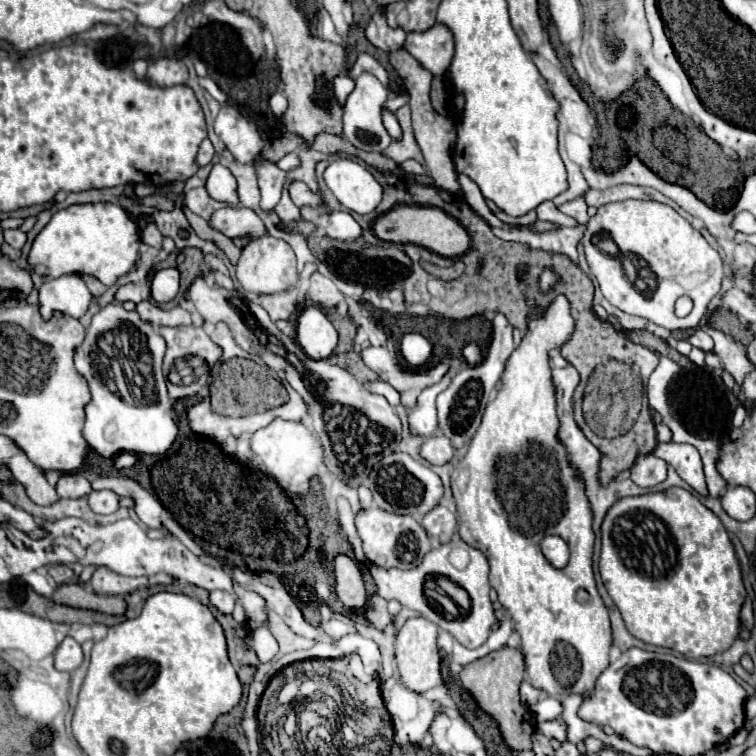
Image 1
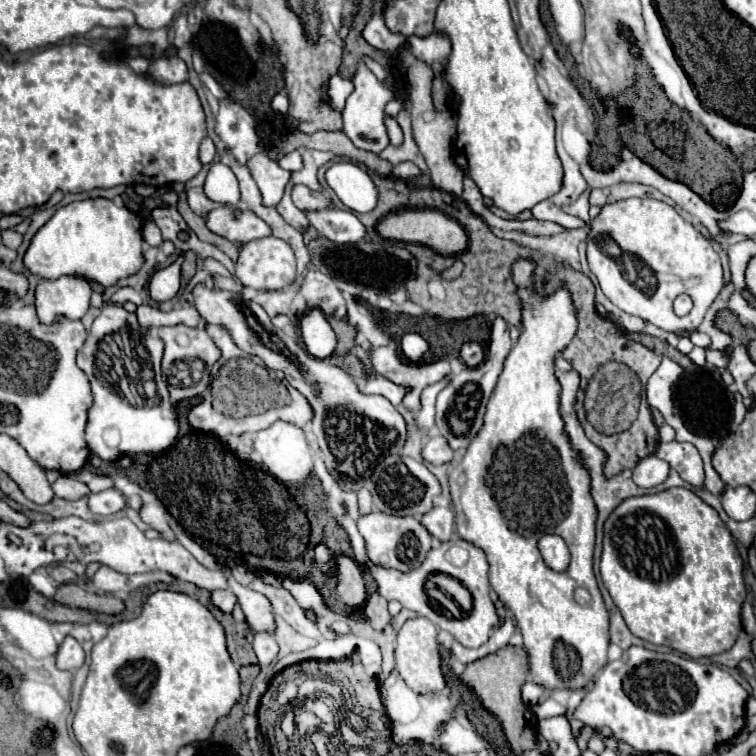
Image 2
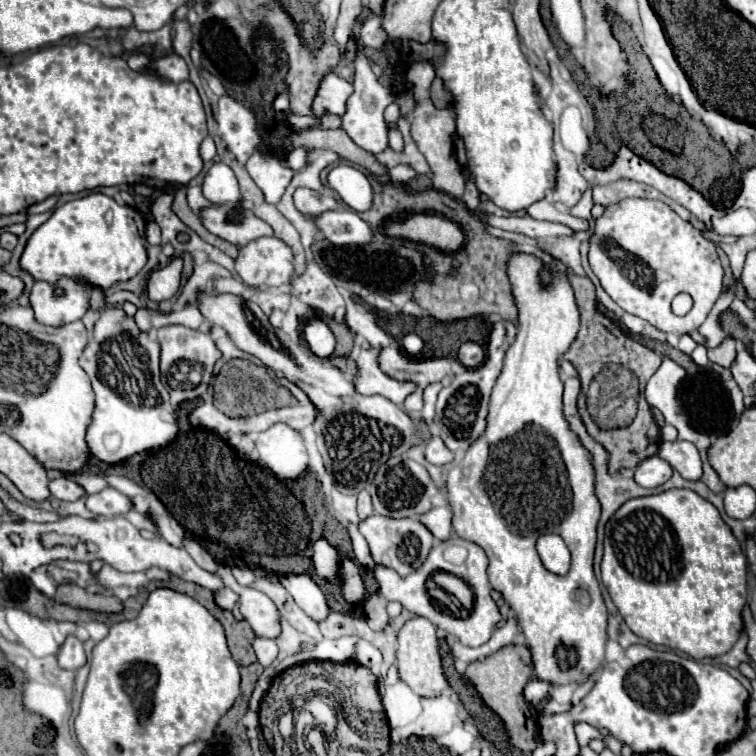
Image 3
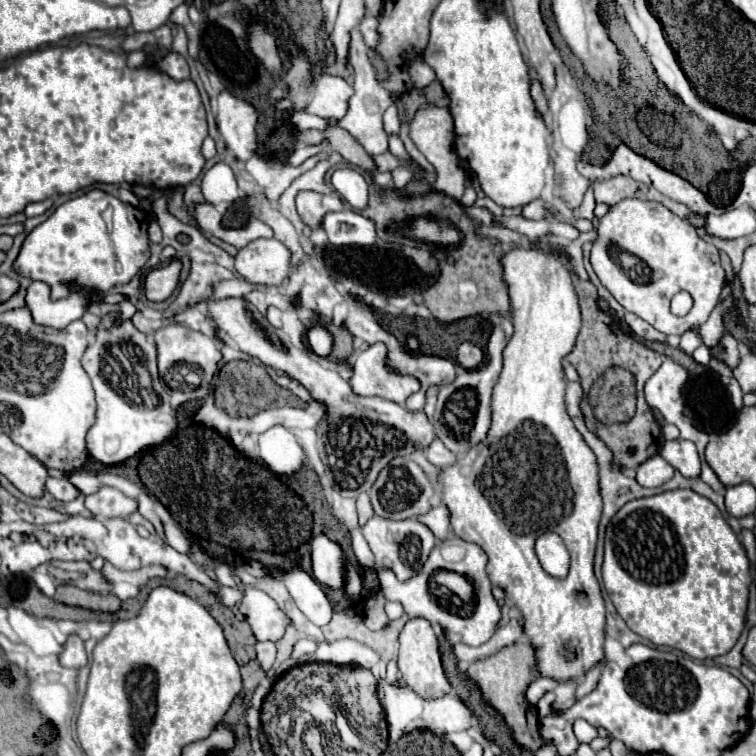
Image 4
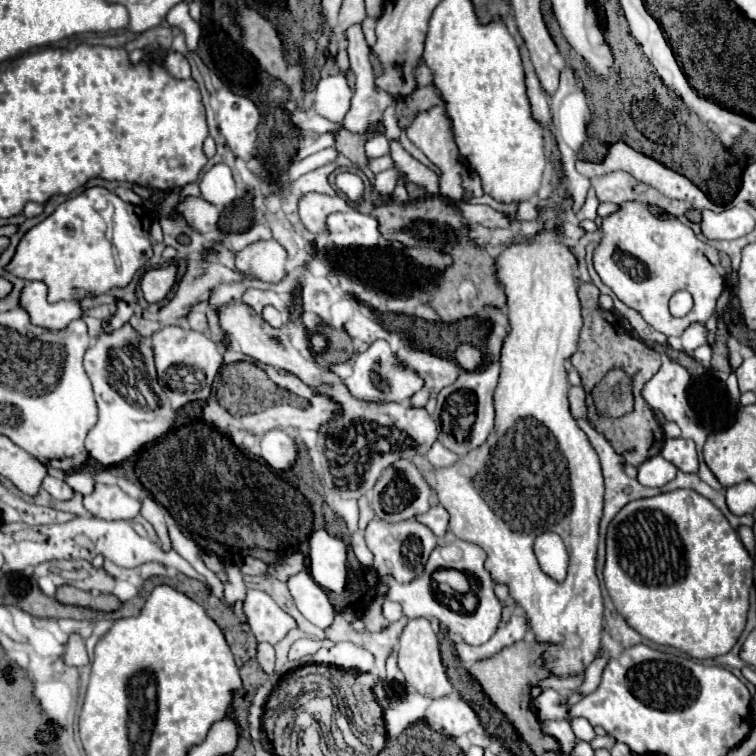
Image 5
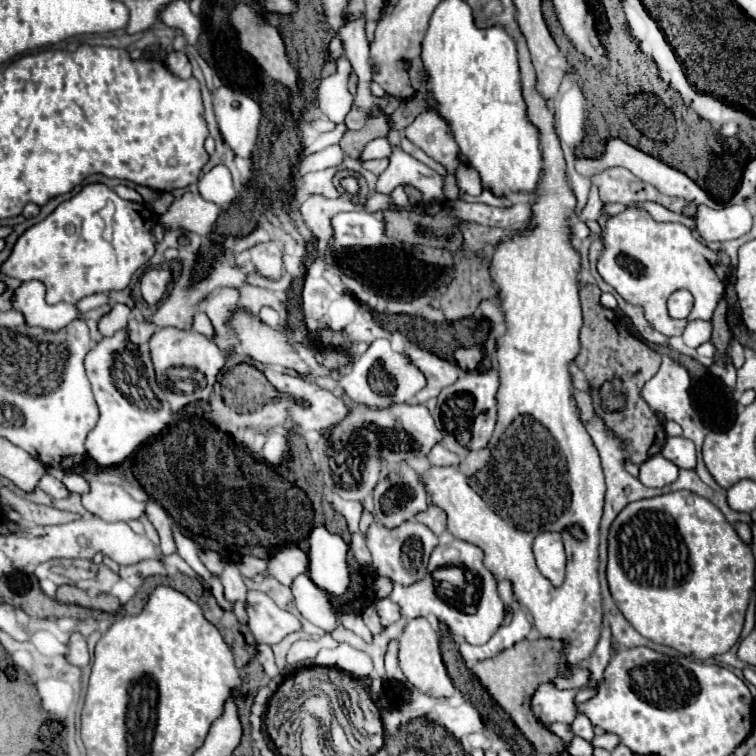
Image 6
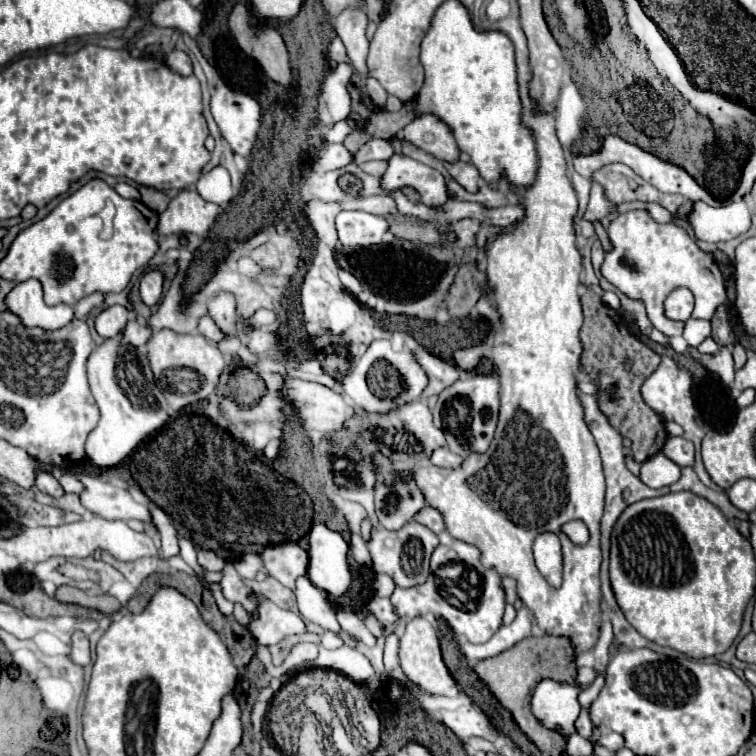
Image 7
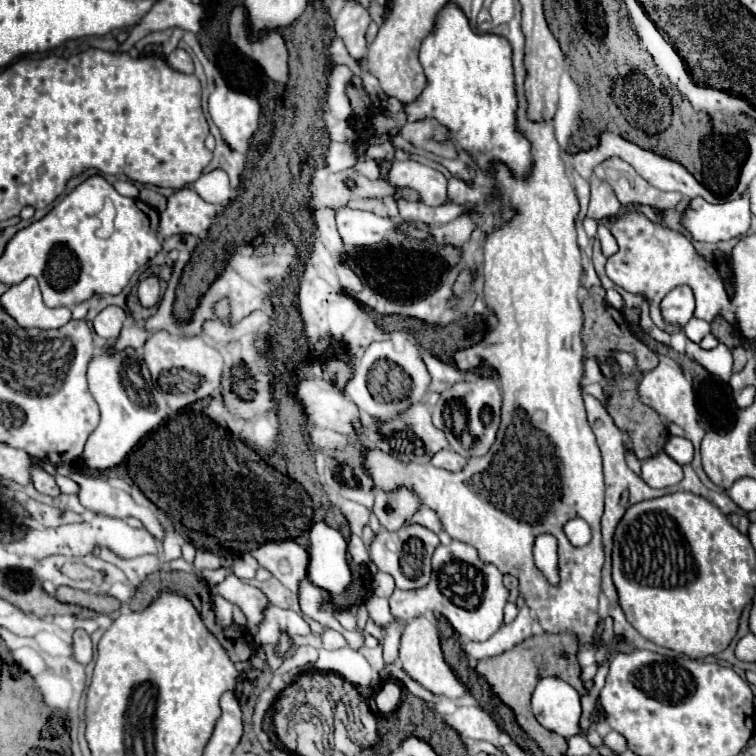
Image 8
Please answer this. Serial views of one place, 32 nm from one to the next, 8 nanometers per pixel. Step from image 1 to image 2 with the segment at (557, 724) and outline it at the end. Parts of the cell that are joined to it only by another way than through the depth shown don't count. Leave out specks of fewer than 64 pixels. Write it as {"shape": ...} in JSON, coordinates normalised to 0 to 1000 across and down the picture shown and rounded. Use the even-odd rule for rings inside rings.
{"shape":[[[735,947],[735,950],[725,950],[725,952],[712,955],[712,968],[714,971],[720,968],[720,976],[738,981],[738,987],[741,987],[741,981],[749,984],[757,979],[754,960],[751,960],[751,952],[746,947]]]}

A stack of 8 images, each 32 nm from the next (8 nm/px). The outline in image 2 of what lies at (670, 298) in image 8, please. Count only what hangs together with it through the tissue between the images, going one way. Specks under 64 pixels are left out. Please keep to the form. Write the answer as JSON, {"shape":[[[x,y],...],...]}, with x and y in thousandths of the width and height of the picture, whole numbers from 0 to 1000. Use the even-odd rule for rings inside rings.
{"shape":[[[902,389],[902,392],[897,392],[894,397],[892,397],[892,413],[894,415],[910,415],[915,410],[915,394],[913,392],[907,392],[907,389]]]}

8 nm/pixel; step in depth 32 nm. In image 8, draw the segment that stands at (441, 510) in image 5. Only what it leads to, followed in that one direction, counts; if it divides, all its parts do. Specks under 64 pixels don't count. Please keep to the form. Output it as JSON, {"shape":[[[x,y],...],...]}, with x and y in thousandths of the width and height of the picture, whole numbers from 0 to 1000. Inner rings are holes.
{"shape":[[[556,672],[540,690],[548,690],[548,693],[556,693],[556,696],[561,696],[561,698],[566,698],[566,701],[571,701],[571,704],[582,704],[585,698],[582,698],[582,688],[579,688],[579,683],[577,683],[577,677],[571,677],[569,672]]]}

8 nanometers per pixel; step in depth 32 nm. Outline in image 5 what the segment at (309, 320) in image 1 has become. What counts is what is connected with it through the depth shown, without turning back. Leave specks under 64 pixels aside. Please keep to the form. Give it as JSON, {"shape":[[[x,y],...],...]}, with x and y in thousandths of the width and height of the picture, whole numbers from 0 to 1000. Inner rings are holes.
{"shape":[[[413,439],[410,442],[410,455],[413,455],[413,463],[421,466],[421,468],[431,466],[431,460],[434,460],[434,450],[431,450],[431,444],[426,439]]]}

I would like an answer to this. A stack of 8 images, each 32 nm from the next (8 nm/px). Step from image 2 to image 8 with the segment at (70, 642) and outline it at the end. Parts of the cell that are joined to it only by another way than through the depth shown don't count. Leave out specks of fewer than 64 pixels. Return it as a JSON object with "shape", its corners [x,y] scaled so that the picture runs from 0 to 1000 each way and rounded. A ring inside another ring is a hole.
{"shape":[[[111,833],[98,836],[98,852],[95,852],[98,873],[106,878],[116,878],[122,873],[122,849],[119,841]]]}

